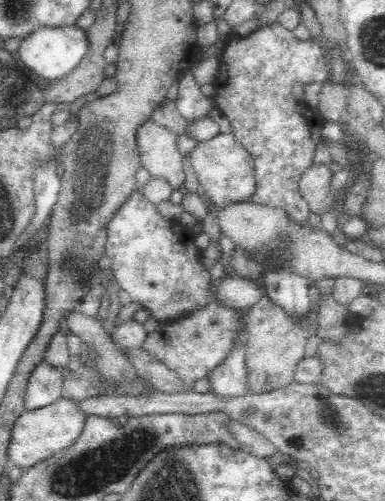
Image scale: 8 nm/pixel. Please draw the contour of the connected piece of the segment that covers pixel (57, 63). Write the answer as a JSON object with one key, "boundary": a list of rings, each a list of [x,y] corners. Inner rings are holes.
{"boundary":[[[76,21],[61,24],[61,27],[39,27],[21,39],[19,62],[35,78],[41,77],[48,83],[65,77],[65,74],[73,71],[87,55],[89,45],[87,31]]]}

